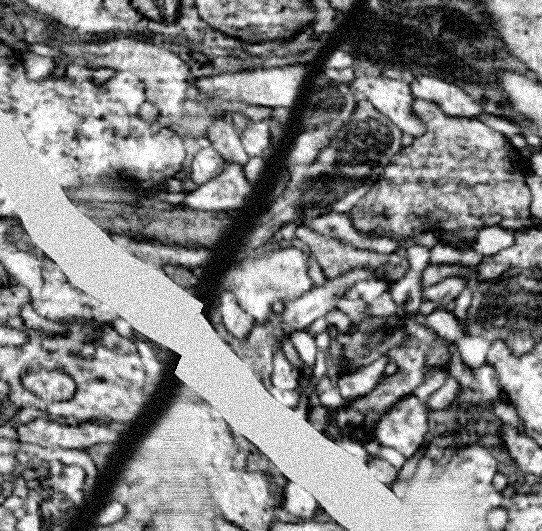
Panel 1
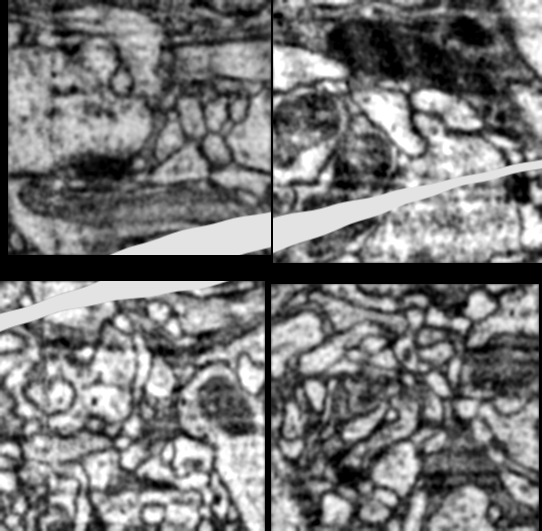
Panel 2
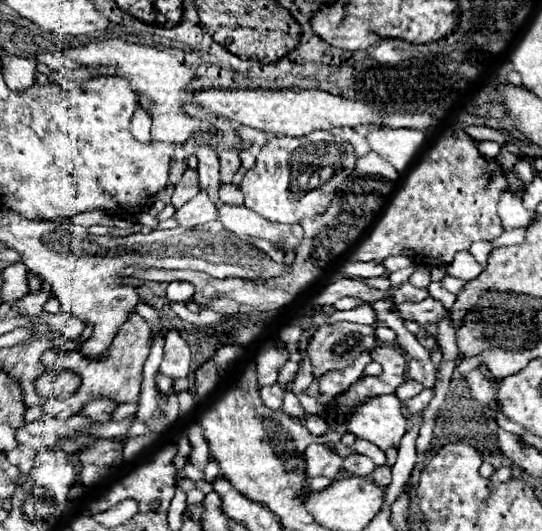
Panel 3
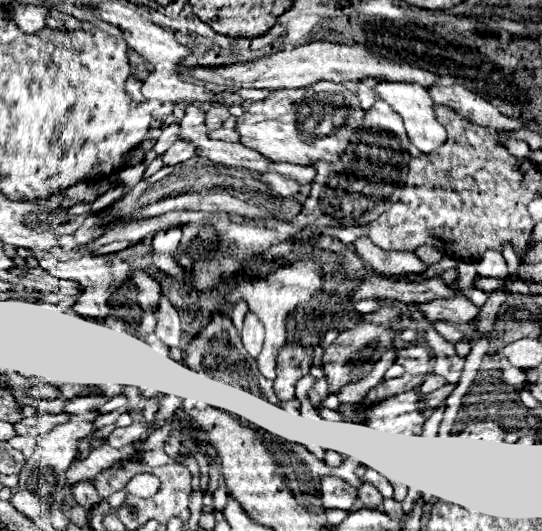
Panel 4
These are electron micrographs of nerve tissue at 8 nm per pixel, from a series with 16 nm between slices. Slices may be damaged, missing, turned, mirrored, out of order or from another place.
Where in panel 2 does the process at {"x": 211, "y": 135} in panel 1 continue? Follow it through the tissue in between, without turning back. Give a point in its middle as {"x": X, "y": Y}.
{"x": 191, "y": 117}

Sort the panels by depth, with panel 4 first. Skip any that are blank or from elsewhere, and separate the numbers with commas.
4, 3, 2, 1

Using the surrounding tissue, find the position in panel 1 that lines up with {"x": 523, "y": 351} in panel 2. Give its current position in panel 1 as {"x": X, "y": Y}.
{"x": 536, "y": 284}

